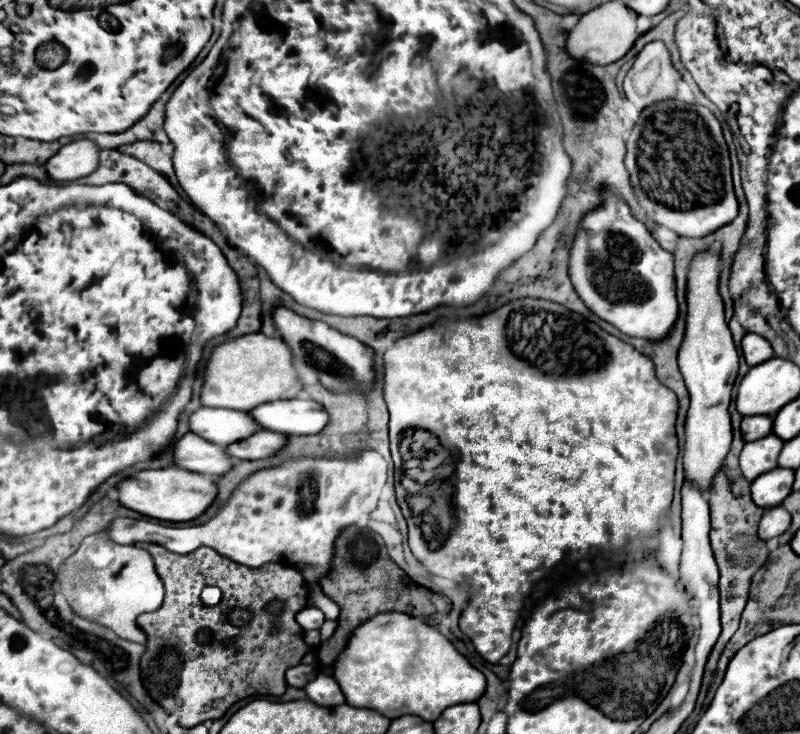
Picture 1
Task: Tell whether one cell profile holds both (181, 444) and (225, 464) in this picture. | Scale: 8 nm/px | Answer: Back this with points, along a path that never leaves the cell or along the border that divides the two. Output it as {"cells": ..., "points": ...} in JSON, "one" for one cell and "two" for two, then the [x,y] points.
{"cells":"one","points":[[219,456]]}

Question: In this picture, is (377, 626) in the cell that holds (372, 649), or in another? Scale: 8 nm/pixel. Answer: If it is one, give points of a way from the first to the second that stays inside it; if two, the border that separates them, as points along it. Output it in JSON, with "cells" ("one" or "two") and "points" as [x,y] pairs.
{"cells":"one","points":[[368,636]]}

